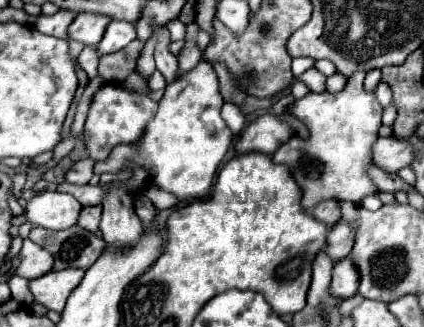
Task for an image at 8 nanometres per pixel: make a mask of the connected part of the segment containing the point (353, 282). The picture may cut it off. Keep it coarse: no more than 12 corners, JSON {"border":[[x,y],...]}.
{"border":[[347,256],[333,268],[331,294],[351,298],[359,288],[359,272]]}

